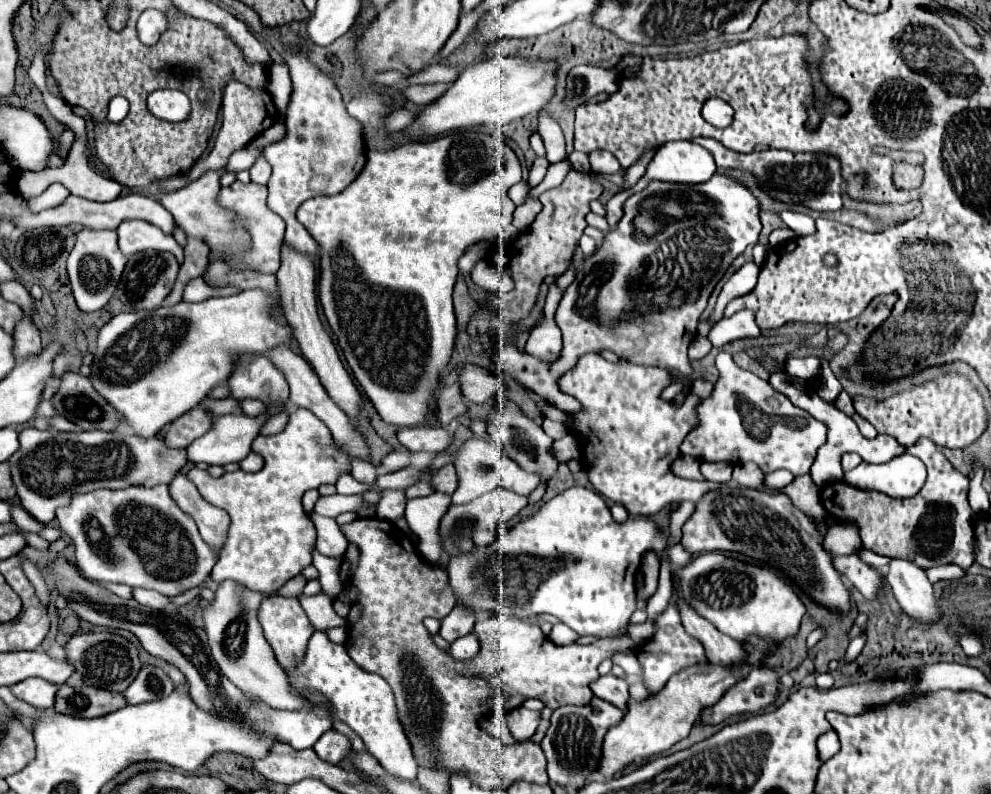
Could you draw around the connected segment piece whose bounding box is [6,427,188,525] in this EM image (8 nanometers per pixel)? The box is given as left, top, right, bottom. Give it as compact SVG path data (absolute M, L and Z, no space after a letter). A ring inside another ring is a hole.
M34 427L24 429L20 435L20 449L6 461L10 467L12 481L18 489L20 505L40 523L50 523L54 519L54 511L62 505L70 503L74 493L86 493L94 489L126 489L126 487L154 487L160 483L170 483L170 479L188 463L184 449L170 449L164 441L140 439L136 435L120 433L120 431L70 431L60 433L54 429L38 431Z

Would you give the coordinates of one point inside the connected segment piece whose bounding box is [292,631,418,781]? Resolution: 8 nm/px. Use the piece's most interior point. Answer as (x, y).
(364, 701)

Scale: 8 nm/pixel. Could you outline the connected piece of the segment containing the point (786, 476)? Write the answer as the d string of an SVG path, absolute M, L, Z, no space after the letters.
M780 469L780 471L774 471L766 477L766 485L772 487L772 489L780 489L780 487L786 487L792 479L794 479L794 475L790 471Z

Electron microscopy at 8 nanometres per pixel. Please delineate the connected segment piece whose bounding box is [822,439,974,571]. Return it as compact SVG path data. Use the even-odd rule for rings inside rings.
M920 439L916 445L908 447L906 452L920 457L928 472L928 479L924 487L918 491L918 495L892 499L884 493L858 489L844 481L838 481L832 485L832 491L835 491L832 501L822 501L826 513L832 519L856 525L864 549L870 549L878 555L886 555L892 559L894 557L908 559L922 569L954 563L966 571L974 561L970 525L972 509L968 505L968 477L958 473L950 465L950 461L940 453L940 449L928 439ZM890 515L898 515L904 519L890 519ZM868 535L872 535L872 541L868 539Z

